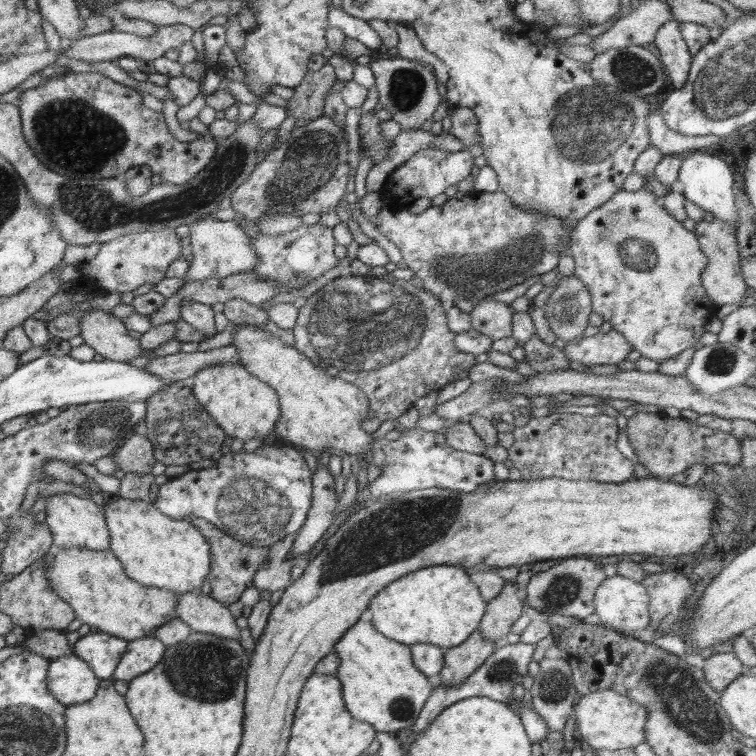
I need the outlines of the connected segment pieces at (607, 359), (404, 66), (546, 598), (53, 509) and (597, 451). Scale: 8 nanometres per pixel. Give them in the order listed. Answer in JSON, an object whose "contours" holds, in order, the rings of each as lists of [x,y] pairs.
{"contours":[[[[611,329],[607,333],[584,337],[566,345],[567,357],[588,367],[588,365],[619,365],[626,361],[626,357],[633,350],[633,346],[623,334]]],[[[388,56],[387,59],[371,60],[368,67],[376,77],[380,104],[392,115],[391,120],[400,124],[402,132],[420,129],[427,120],[433,118],[441,97],[438,93],[437,78],[429,65],[400,56]]],[[[570,557],[560,561],[550,570],[538,572],[530,578],[525,588],[524,602],[539,613],[549,615],[557,613],[560,616],[570,616],[585,620],[595,613],[594,596],[596,588],[608,578],[602,568],[594,560]]],[[[57,493],[46,499],[46,517],[53,536],[53,548],[86,548],[86,550],[108,550],[110,548],[110,531],[108,530],[104,509],[92,499],[84,499],[72,493]]],[[[552,413],[544,417],[532,417],[526,426],[519,426],[513,431],[514,442],[507,448],[510,462],[518,468],[524,480],[538,480],[552,476],[573,481],[620,484],[634,477],[634,463],[624,457],[616,447],[618,435],[614,417],[604,413],[584,416],[576,413]]]]}

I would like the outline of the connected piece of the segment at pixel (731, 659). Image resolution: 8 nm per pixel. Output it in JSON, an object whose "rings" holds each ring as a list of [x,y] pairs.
{"rings":[[[727,652],[705,658],[703,671],[708,686],[721,694],[737,676],[747,674],[748,668],[740,662],[736,654]]]}

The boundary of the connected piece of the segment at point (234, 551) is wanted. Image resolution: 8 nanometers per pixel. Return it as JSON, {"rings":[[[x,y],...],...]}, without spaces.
{"rings":[[[191,516],[189,521],[204,535],[206,542],[210,546],[212,566],[210,566],[208,582],[212,592],[210,592],[209,596],[226,606],[238,601],[242,595],[241,593],[247,588],[254,587],[254,574],[268,560],[270,547],[252,547],[252,545],[246,542],[234,540],[225,532],[222,532],[216,525],[195,516]]]}

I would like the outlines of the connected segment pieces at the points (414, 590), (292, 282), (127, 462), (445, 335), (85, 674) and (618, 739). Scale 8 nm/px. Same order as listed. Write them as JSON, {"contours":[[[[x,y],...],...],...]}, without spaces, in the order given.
{"contours":[[[[440,565],[422,568],[394,580],[368,605],[373,628],[405,645],[428,643],[444,649],[457,647],[468,640],[472,632],[479,630],[486,612],[487,604],[469,576],[462,567]]],[[[301,223],[286,234],[260,233],[255,238],[251,238],[251,245],[260,259],[256,268],[251,272],[282,284],[280,290],[284,291],[298,290],[306,286],[310,281],[334,268],[338,262],[338,258],[334,255],[336,244],[333,229],[318,223],[313,226]]],[[[136,432],[115,449],[113,456],[117,467],[125,473],[151,473],[157,462],[152,443]]],[[[343,273],[342,276],[334,278],[328,284],[322,286],[321,289],[314,292],[310,297],[304,300],[299,305],[299,313],[296,324],[292,329],[294,335],[293,347],[300,353],[304,354],[312,364],[327,372],[330,376],[335,376],[345,380],[346,382],[355,384],[368,399],[370,409],[375,411],[375,416],[378,417],[378,422],[384,422],[388,419],[396,419],[404,414],[409,408],[415,406],[415,402],[426,396],[432,390],[441,390],[446,384],[468,377],[468,371],[477,364],[474,355],[466,354],[459,351],[454,344],[455,334],[448,328],[447,316],[444,309],[444,303],[437,299],[431,293],[423,291],[420,287],[414,285],[411,281],[404,279],[396,279],[391,273],[388,273],[382,278],[368,276],[354,276]]],[[[74,653],[52,660],[47,679],[48,691],[64,705],[92,700],[100,686],[100,678]]],[[[610,689],[598,690],[581,696],[580,701],[573,708],[576,716],[576,727],[581,740],[588,742],[592,750],[619,751],[620,749],[634,749],[638,744],[646,742],[645,724],[647,710],[642,704],[636,704],[628,696],[622,696]]]]}

